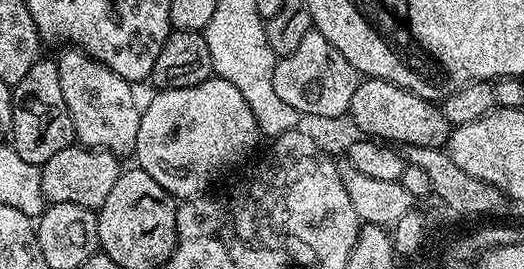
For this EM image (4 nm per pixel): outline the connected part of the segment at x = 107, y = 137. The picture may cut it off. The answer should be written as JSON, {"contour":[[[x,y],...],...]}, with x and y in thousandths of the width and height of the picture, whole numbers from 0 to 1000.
{"contour":[[[143,171],[124,175],[116,193],[122,197],[107,223],[111,290],[118,305],[118,353],[126,364],[126,394],[141,439],[147,524],[162,550],[193,550],[214,565],[223,587],[250,584],[260,561],[271,413],[269,390],[265,383],[260,390],[260,357],[252,346],[254,316],[225,275],[218,275],[218,260],[210,260],[200,238],[181,223],[177,208],[166,208]]]}

